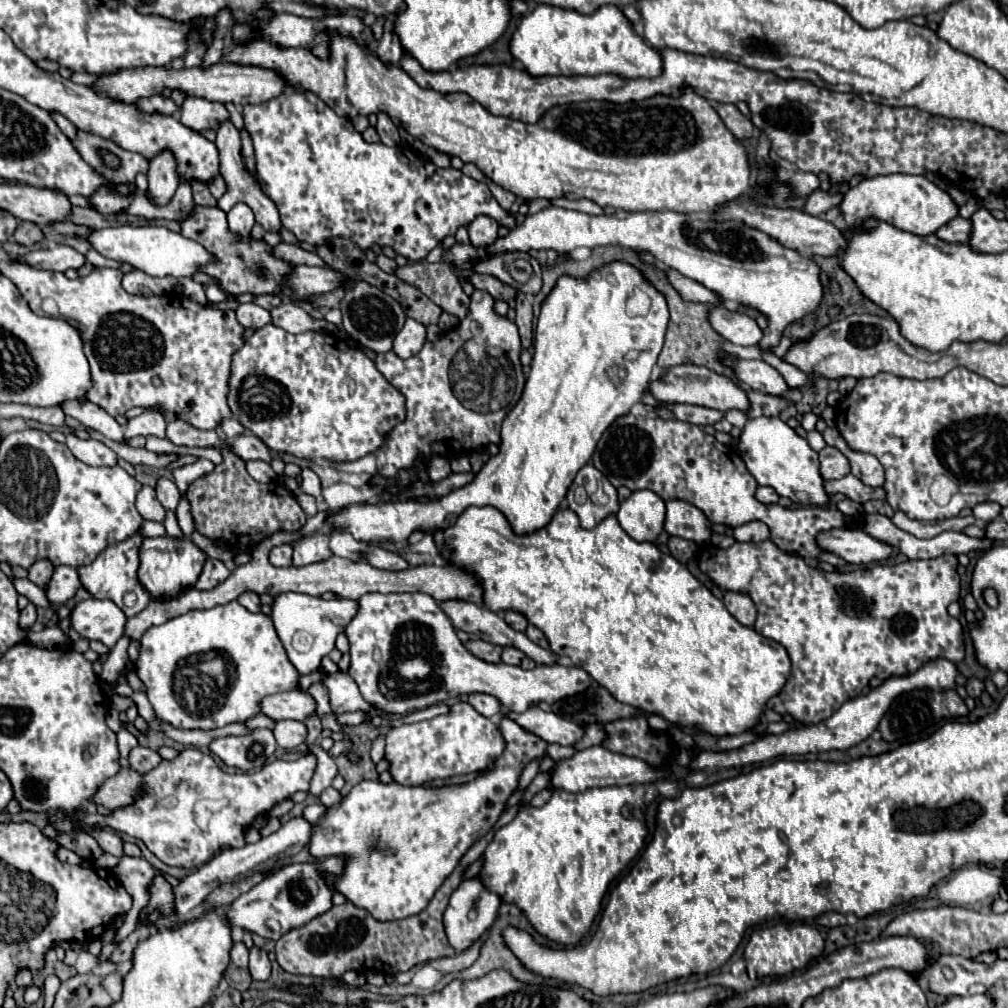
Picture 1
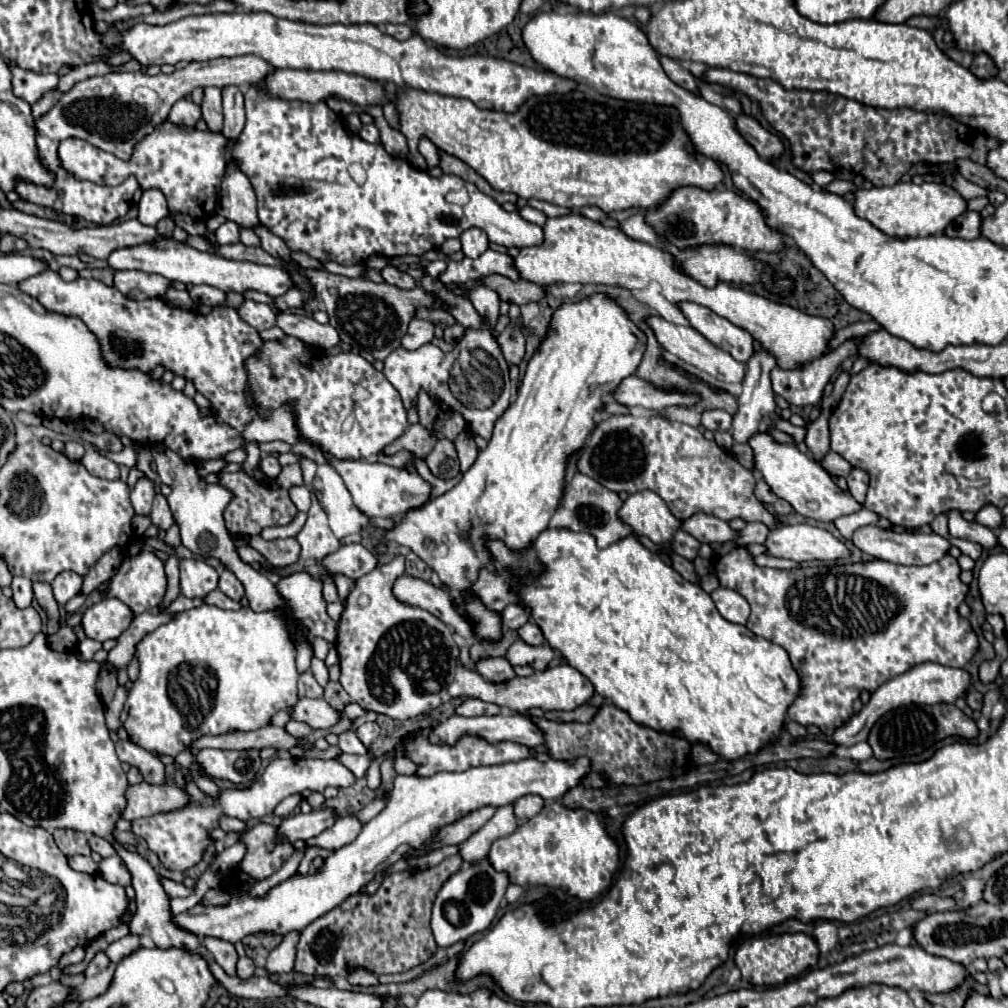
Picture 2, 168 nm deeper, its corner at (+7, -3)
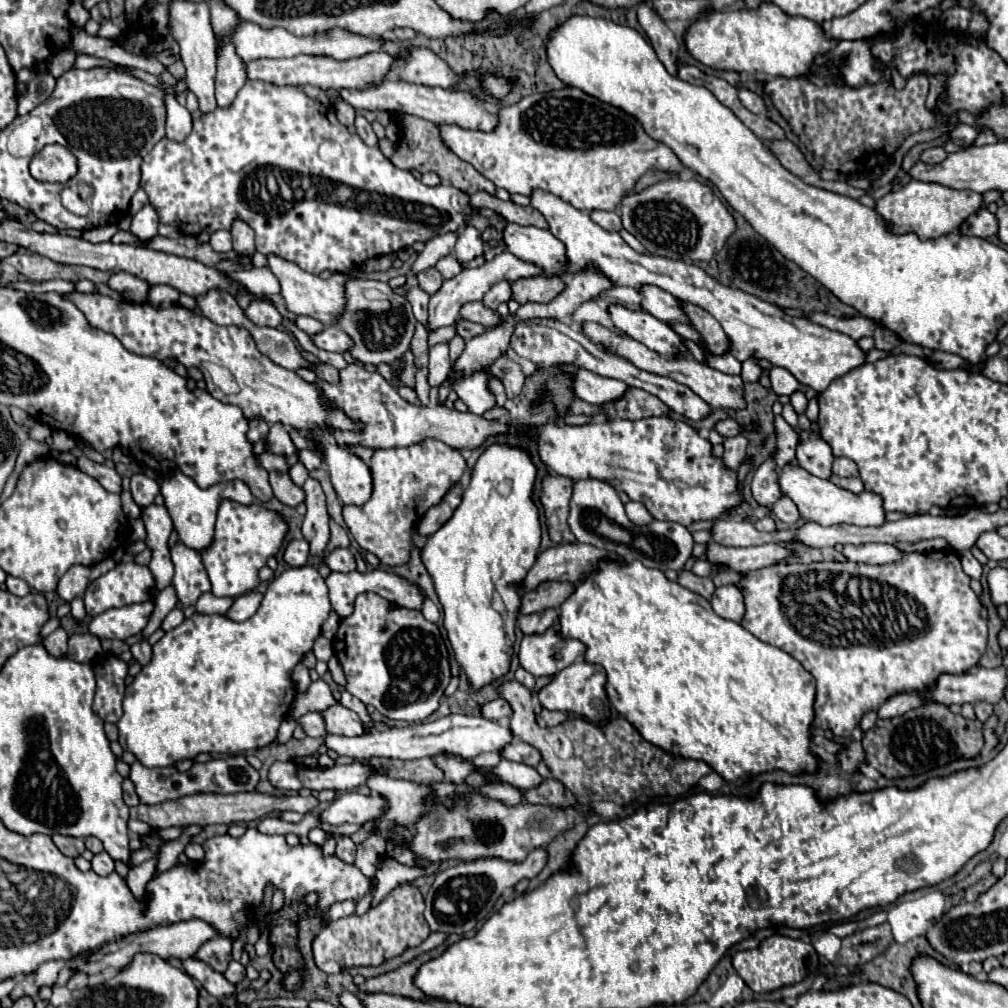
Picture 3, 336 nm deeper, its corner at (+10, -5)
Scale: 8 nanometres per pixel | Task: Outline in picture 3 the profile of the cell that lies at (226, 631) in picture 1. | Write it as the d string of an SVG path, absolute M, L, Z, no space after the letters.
M301 566L277 574L257 614L245 622L233 622L221 614L193 614L153 646L151 662L127 686L123 716L117 722L119 744L149 768L173 766L179 760L195 758L203 752L239 754L273 744L279 724L289 716L289 706L295 698L291 672L311 652L329 612L331 604L325 580L313 566Z

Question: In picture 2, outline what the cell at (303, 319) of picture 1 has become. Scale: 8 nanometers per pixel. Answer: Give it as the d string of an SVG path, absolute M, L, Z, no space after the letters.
M280 312L276 314L276 326L282 328L284 334L300 338L302 342L318 348L332 348L340 340L336 340L336 330L330 324L318 324L314 318L304 314Z

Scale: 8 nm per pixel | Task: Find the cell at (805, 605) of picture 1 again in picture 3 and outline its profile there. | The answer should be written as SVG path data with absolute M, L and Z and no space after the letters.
M953 550L923 552L923 554L921 552L907 552L897 562L891 562L885 566L867 566L867 564L855 564L855 562L813 562L813 564L779 562L779 564L749 572L739 582L739 588L745 596L745 606L747 606L747 612L741 620L741 626L745 630L749 630L753 636L757 636L759 640L763 640L771 646L777 646L783 652L787 652L789 656L793 656L795 660L799 660L803 664L803 668L815 676L817 698L815 698L815 722L813 722L813 726L831 730L835 736L849 738L853 728L859 724L861 716L865 712L871 712L871 710L877 712L879 706L885 700L889 700L891 696L907 694L907 692L917 692L919 696L925 696L941 674L961 674L979 662L979 658L983 656L983 652L987 648L987 624L981 618L981 602L979 602L977 594L971 590L969 580L971 578L961 568L959 554Z

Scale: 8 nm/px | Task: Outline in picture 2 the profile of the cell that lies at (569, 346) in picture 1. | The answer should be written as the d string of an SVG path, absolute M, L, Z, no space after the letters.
M592 294L580 302L560 304L550 318L546 338L528 362L516 400L496 420L494 434L488 446L478 454L472 468L464 472L460 484L456 484L446 494L432 498L424 506L408 510L402 518L394 522L390 530L384 532L386 540L410 548L434 572L438 572L446 588L454 590L456 602L464 608L466 616L476 622L474 632L478 638L498 640L502 636L500 614L486 610L478 600L472 602L466 598L466 590L478 576L480 566L490 562L490 556L482 546L482 538L500 538L512 550L522 550L548 526L564 494L566 466L570 456L576 454L584 446L588 436L594 432L594 414L602 412L604 394L614 394L620 382L636 372L646 350L638 346L642 346L644 342L644 332L630 320L628 312L608 294Z

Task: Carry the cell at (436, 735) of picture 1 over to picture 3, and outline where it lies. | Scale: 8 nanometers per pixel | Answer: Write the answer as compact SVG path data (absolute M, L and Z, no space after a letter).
M513 740L511 744L507 744L501 752L503 758L507 760L513 760L513 762L523 762L527 766L537 766L541 762L541 754L537 748L533 748L531 744L527 742L521 742L521 740Z

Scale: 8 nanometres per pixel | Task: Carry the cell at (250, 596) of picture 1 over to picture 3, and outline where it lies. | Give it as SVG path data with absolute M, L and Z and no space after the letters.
M221 500L217 510L213 542L201 552L215 596L237 598L259 586L259 570L271 556L281 550L289 526L279 512L267 510L259 504L239 504L233 500Z

